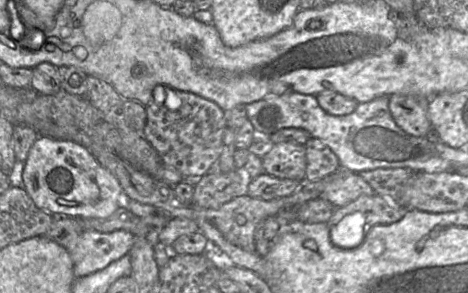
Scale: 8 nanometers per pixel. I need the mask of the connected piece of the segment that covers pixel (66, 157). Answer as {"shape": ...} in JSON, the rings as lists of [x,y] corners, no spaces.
{"shape":[[[39,136],[30,148],[22,178],[24,189],[38,208],[71,217],[107,218],[119,207],[118,197],[123,191],[118,179],[85,147],[46,136]]]}

